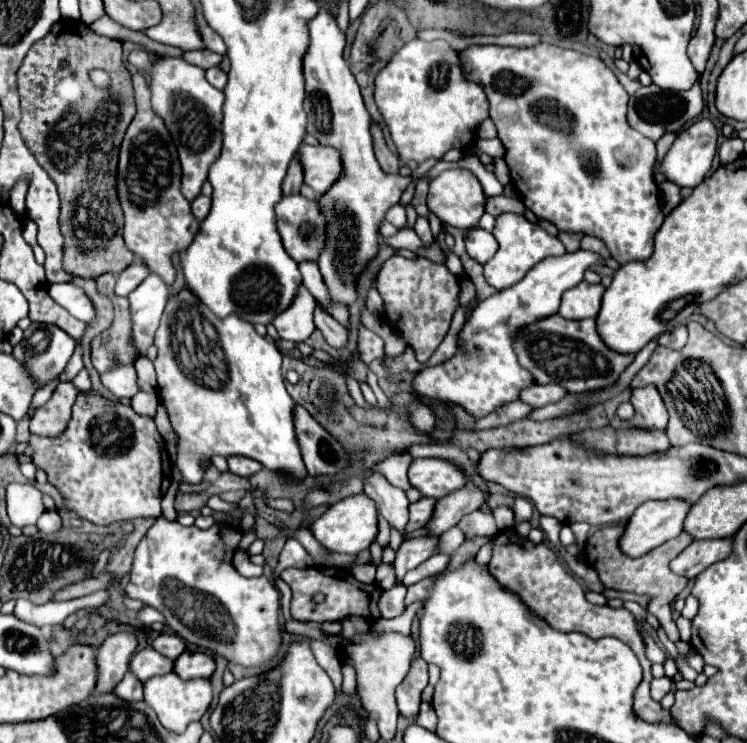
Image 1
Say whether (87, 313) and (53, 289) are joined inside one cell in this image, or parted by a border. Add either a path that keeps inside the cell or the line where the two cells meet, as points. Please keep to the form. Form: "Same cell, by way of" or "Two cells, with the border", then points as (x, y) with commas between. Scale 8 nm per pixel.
Same cell, by way of (70, 302)

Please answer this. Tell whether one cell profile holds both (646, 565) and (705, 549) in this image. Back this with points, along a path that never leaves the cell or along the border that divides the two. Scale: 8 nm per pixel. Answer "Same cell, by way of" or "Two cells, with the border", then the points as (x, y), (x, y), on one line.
Two cells, with the border (691, 583), (687, 578), (674, 574), (670, 570), (669, 565), (670, 562), (679, 553), (682, 553), (682, 550), (685, 550), (693, 542), (693, 540)

